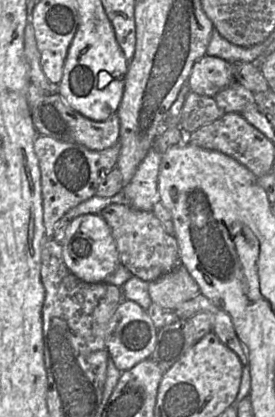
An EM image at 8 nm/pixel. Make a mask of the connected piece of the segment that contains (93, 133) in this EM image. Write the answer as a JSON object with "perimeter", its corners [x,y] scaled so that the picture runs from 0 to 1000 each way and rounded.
{"perimeter":[[[211,221],[164,225],[138,252],[116,257],[113,278],[135,324],[276,343],[338,362],[389,357],[433,338],[436,290],[425,269],[378,290],[331,288],[258,259]]]}

